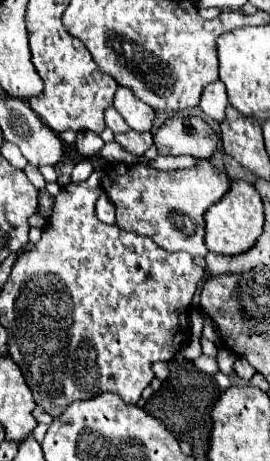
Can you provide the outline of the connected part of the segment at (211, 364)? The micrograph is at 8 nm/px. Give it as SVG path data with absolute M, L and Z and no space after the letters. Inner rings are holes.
M204 354L198 356L196 360L192 360L192 364L194 364L198 370L206 372L206 374L214 374L214 372L218 372L218 364L216 364L216 358L210 358L210 356Z

